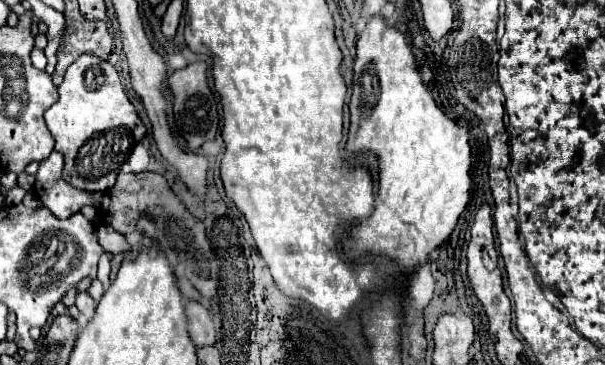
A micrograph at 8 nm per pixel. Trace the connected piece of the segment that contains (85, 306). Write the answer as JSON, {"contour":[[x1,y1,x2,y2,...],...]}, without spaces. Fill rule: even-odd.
{"contour":[[79,293,79,295,77,295,75,307,79,309,79,313,85,315,85,319,91,319,93,313,95,313,95,301,93,301,87,293]]}

